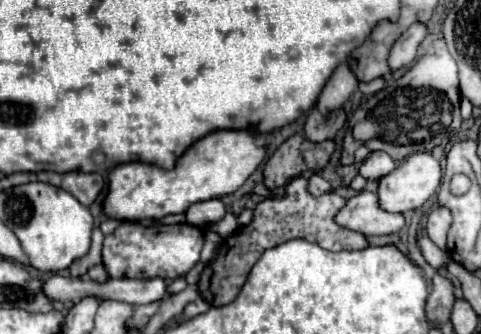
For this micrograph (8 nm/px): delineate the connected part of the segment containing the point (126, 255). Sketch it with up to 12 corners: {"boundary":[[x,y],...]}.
{"boundary":[[122,222],[104,238],[112,278],[184,276],[204,232]]}

